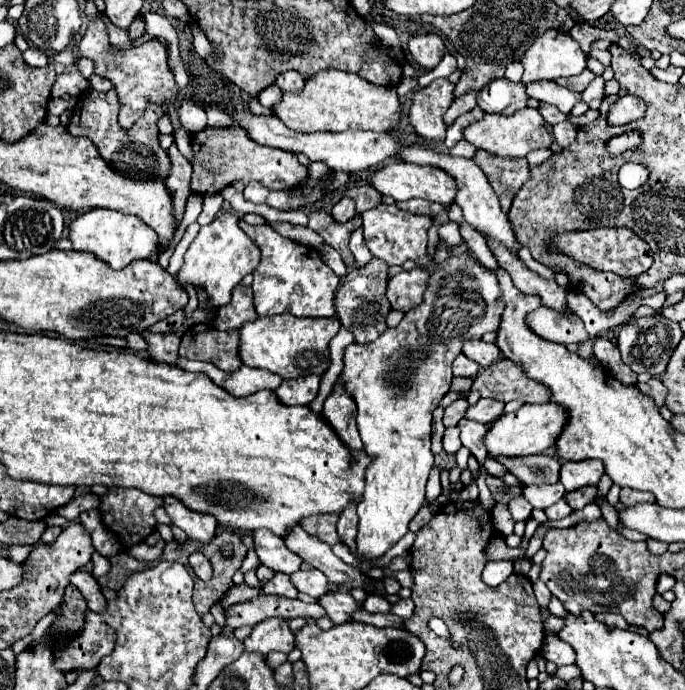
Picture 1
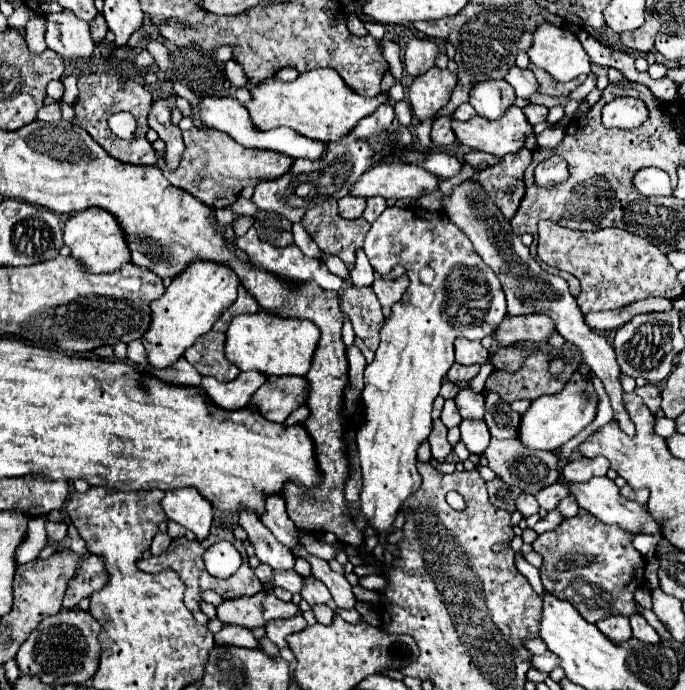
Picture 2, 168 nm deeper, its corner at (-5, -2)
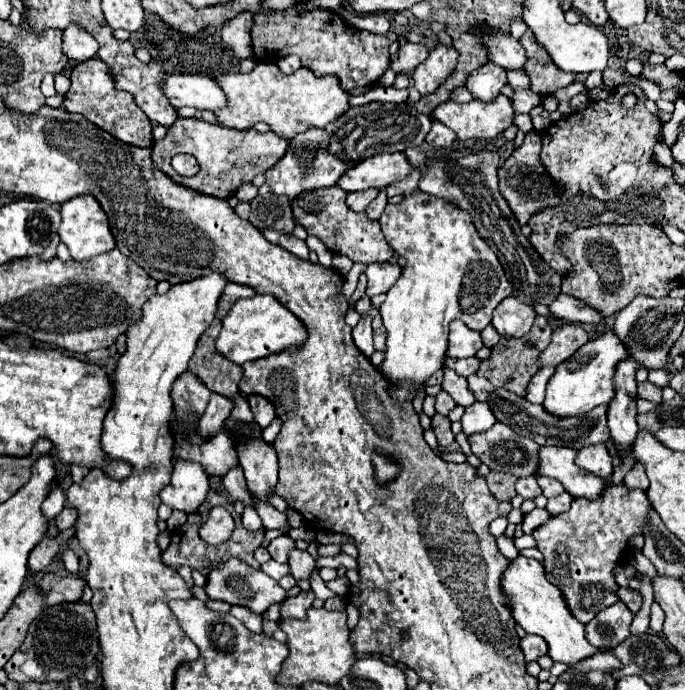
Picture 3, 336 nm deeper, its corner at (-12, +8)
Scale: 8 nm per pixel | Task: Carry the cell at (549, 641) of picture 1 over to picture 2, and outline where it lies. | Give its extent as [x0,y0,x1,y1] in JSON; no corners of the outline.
[531,652,557,674]

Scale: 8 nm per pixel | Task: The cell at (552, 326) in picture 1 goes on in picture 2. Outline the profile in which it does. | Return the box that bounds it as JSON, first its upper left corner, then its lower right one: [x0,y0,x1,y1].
[495,314,555,346]

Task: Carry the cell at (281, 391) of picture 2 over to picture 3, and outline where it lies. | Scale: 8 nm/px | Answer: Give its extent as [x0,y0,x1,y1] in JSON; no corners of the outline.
[248,394,276,428]

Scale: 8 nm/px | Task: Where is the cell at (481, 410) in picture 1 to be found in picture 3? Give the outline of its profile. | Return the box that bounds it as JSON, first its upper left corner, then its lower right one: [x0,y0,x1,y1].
[442,368,476,406]

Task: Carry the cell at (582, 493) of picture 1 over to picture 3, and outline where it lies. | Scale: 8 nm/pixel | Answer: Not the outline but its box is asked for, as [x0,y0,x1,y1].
[546,494,574,516]

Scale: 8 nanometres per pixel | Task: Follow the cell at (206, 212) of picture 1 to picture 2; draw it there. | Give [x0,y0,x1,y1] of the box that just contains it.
[237,228,343,290]

